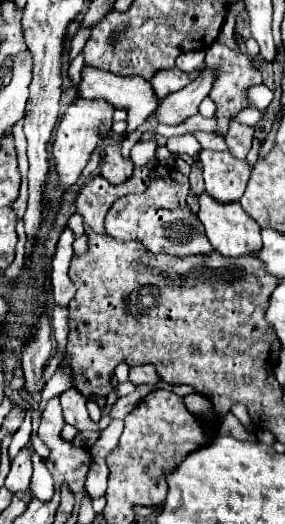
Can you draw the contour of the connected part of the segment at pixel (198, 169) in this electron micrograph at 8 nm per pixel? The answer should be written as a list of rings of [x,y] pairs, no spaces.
[[[196,156],[194,164],[192,164],[192,172],[190,172],[190,186],[192,186],[192,192],[194,192],[196,196],[200,196],[202,190],[204,190],[202,170],[204,170],[204,168],[202,168],[202,160],[200,160],[200,156]]]

